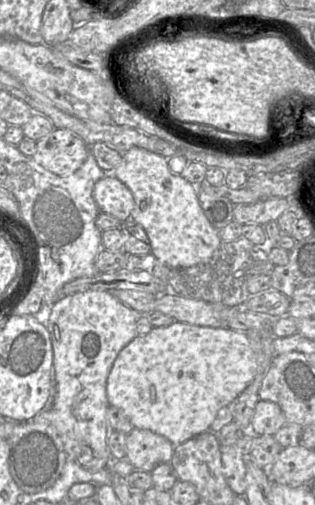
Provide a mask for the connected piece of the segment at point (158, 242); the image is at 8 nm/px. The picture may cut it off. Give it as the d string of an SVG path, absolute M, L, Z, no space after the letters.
M132 147L129 150L127 150L125 153L122 154L122 159L119 165L114 169L112 173L106 173L106 174L113 174L117 179L119 179L122 183L124 183L129 190L131 191L133 198L134 198L134 209L131 214L131 219L140 224L149 239L150 246L151 246L151 253L155 256L155 258L162 263L169 266L171 269L175 268L188 268L192 267L204 262L207 262L210 260L214 254L219 249L222 240L219 236L218 230L209 222L206 215L204 214L199 200L198 200L198 189L196 186L188 182L186 179L184 179L180 174L173 174L169 167L168 167L168 158L165 158L161 155L152 153L148 150L145 150L143 148L139 147Z

